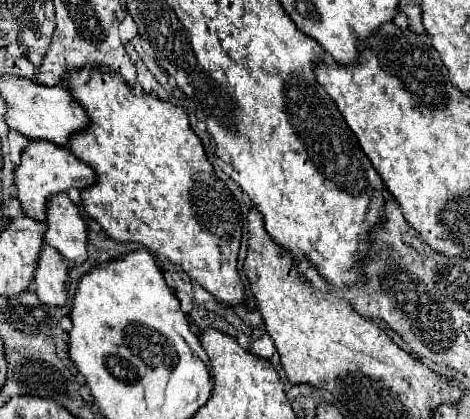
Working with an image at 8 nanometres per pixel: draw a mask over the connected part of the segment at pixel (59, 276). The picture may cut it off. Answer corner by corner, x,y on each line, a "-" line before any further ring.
44,247
40,253
40,263
36,269
36,295
42,303
52,307
64,307
68,301
68,293
64,293
68,281
68,265
58,251
52,247

